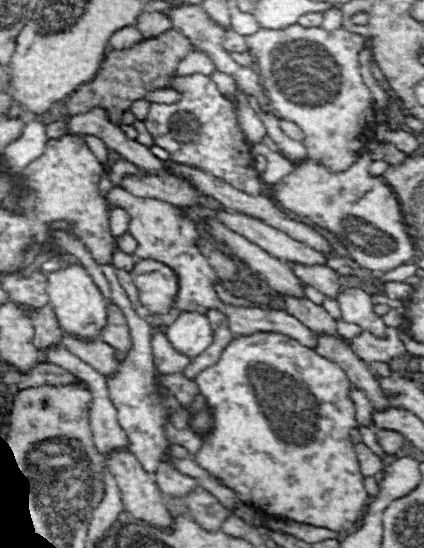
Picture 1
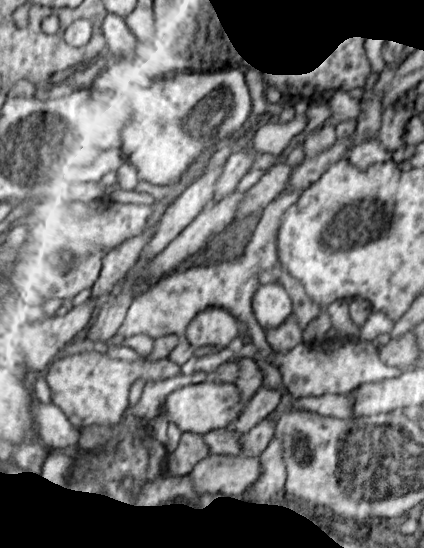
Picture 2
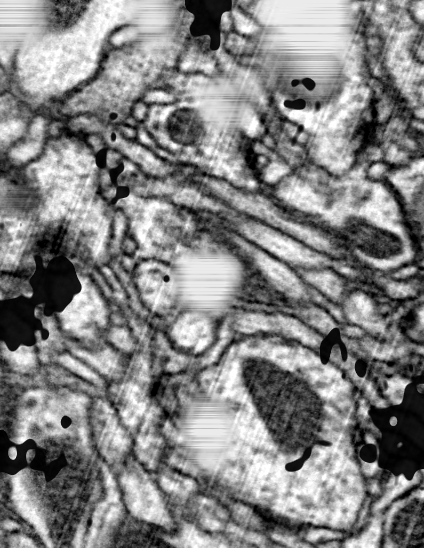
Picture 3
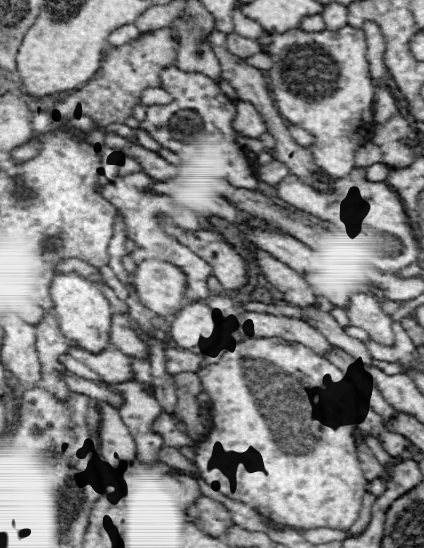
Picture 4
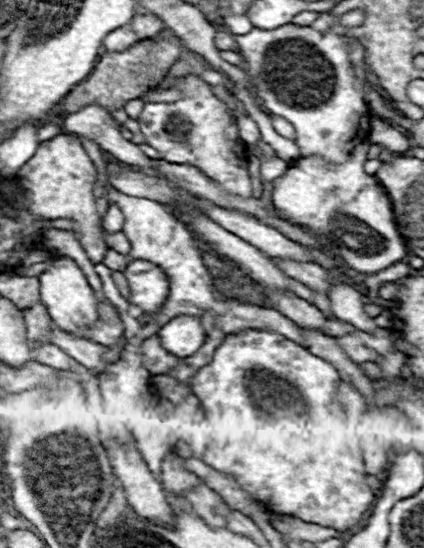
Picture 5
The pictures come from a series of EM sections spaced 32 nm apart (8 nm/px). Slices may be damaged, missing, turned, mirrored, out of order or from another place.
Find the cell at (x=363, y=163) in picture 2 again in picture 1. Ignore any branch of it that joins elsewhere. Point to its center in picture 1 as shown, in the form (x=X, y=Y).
(x=364, y=409)

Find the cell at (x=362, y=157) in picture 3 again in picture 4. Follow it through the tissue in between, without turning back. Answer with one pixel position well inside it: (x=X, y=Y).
(x=367, y=156)

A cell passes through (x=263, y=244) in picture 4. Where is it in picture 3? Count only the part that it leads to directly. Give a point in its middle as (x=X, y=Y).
(x=282, y=247)

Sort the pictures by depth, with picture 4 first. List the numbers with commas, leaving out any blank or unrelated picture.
4, 3, 1, 5, 2

